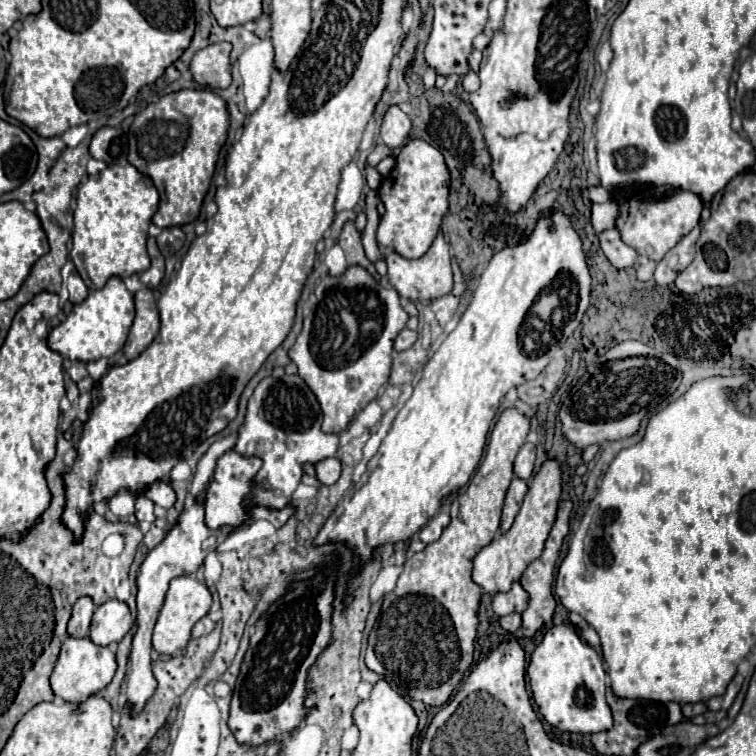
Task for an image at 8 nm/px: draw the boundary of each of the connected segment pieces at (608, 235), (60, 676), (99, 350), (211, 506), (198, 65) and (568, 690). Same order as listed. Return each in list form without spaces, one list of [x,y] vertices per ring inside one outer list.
[[[617,230],[601,232],[599,234],[599,244],[601,244],[603,254],[607,256],[607,260],[615,268],[629,268],[637,260],[637,252],[633,248],[629,248],[627,244],[623,244],[623,240],[619,238]]]
[[[67,638],[61,646],[61,654],[59,660],[55,664],[55,670],[51,674],[51,688],[55,692],[55,696],[63,698],[65,702],[71,704],[83,704],[89,696],[101,692],[113,678],[117,670],[117,662],[115,662],[115,654],[109,648],[101,648],[95,646],[89,638]]]
[[[111,278],[101,290],[95,290],[81,304],[73,306],[73,312],[67,316],[67,320],[53,328],[47,338],[47,344],[51,350],[59,352],[71,362],[91,362],[99,358],[109,358],[123,348],[133,318],[133,294],[125,288],[121,278]]]
[[[227,450],[217,460],[217,466],[215,466],[215,472],[213,472],[211,480],[209,480],[209,486],[207,486],[207,492],[205,492],[205,502],[203,502],[205,504],[205,524],[211,530],[219,530],[223,526],[229,526],[233,530],[249,528],[257,520],[267,520],[275,528],[281,528],[293,516],[293,512],[295,512],[293,504],[287,504],[281,510],[275,510],[275,508],[269,508],[269,506],[259,506],[259,504],[245,504],[249,500],[251,490],[255,488],[253,478],[261,470],[261,464],[263,464],[261,458],[257,458],[257,456],[241,456],[235,450]]]
[[[209,44],[195,52],[191,58],[191,74],[193,80],[207,88],[227,88],[231,84],[231,62],[229,62],[231,44]]]
[[[561,624],[545,632],[541,644],[531,654],[527,676],[533,698],[551,726],[579,734],[595,734],[613,726],[611,708],[605,702],[607,674],[603,670],[603,660],[573,628]]]

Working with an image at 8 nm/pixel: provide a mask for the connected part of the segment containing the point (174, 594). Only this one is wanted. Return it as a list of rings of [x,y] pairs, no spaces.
[[[181,576],[175,578],[169,586],[169,592],[165,596],[165,604],[161,608],[161,614],[157,618],[155,630],[153,630],[153,648],[159,654],[177,654],[181,652],[187,642],[191,640],[191,630],[197,620],[201,620],[211,608],[211,592],[205,584],[197,582],[193,576]]]

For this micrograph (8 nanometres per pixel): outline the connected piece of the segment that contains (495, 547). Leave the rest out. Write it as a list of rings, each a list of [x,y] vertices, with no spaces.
[[[547,458],[541,470],[533,476],[529,492],[521,504],[521,510],[513,522],[513,526],[499,534],[489,546],[485,546],[473,560],[473,580],[483,588],[487,594],[495,592],[507,592],[513,582],[521,578],[525,568],[541,556],[545,540],[555,524],[559,498],[561,498],[561,482],[563,482],[563,470],[557,458]]]

